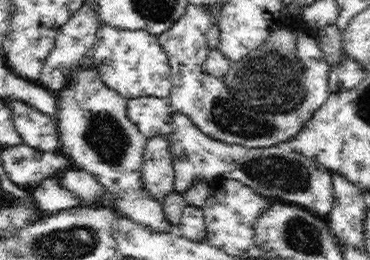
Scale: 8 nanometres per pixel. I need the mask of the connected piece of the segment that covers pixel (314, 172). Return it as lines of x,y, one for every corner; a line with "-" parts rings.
135,97
126,99
126,103
128,118
147,139
161,135
167,138
174,167
174,189
177,191
187,191
191,183
202,176
209,181
225,177
243,182
266,199
272,197
300,206
324,220
332,213
336,204
334,175
311,157
295,151
288,143
265,149
227,145
207,137
187,115
172,112
171,107
159,97

